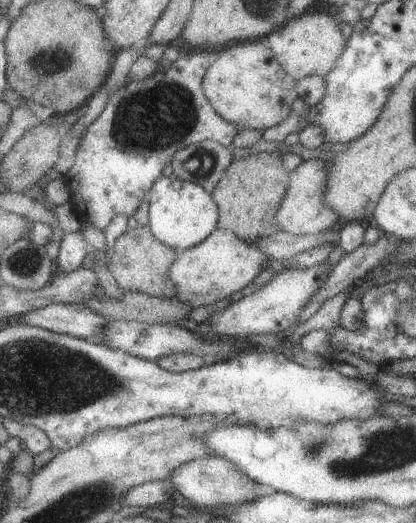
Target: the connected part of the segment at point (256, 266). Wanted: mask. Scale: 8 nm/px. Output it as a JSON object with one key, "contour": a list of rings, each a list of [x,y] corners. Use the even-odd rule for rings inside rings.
{"contour":[[[218,229],[198,246],[185,250],[171,266],[169,276],[175,282],[177,298],[191,308],[198,308],[228,299],[235,292],[247,288],[261,271],[268,268],[269,262],[257,244],[239,238],[229,230]]]}

